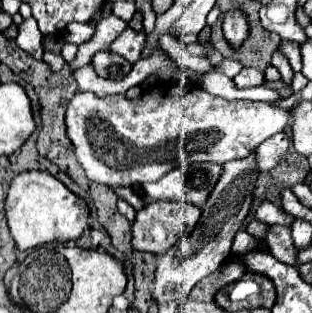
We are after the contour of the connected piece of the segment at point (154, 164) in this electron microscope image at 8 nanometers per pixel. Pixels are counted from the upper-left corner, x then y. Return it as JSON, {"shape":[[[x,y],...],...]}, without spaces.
{"shape":[[[174,83],[158,85],[136,99],[126,99],[124,95],[100,99],[88,93],[76,93],[66,109],[66,137],[74,145],[76,161],[88,179],[108,187],[130,187],[134,183],[156,181],[172,167],[188,163],[210,161],[224,165],[232,159],[244,159],[262,141],[280,133],[288,125],[288,119],[292,119],[292,109],[278,109],[262,101],[226,101],[200,87],[180,87]]]}

